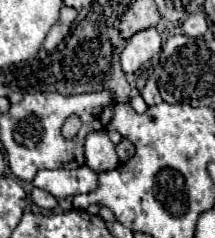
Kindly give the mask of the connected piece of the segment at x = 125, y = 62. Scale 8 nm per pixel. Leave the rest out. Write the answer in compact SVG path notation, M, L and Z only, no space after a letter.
M144 29L136 33L120 55L124 71L128 75L134 75L136 71L140 71L160 51L160 45L162 45L162 37L156 29Z

